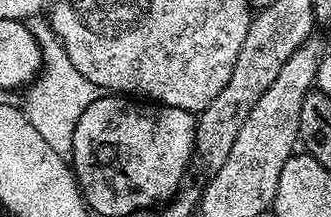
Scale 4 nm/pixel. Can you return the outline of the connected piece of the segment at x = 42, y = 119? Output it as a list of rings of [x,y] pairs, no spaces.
[[[42,22],[36,28],[38,43],[42,46],[44,55],[44,67],[40,75],[25,89],[26,104],[24,111],[26,117],[36,126],[36,134],[56,150],[56,154],[70,158],[74,155],[74,131],[76,122],[80,122],[80,114],[92,106],[96,99],[96,89],[76,66],[72,66],[72,58],[64,50],[64,46],[58,41],[58,35],[51,30],[49,23]]]

